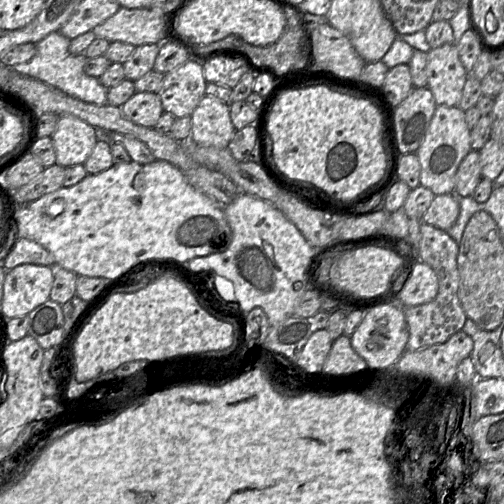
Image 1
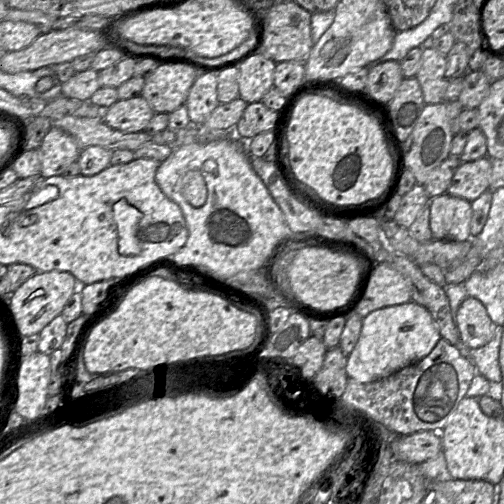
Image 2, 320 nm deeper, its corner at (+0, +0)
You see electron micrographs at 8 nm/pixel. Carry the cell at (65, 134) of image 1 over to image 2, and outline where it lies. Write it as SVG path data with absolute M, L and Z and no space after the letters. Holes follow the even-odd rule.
M52 126L37 149L41 161L40 176L60 176L81 152L80 145L68 133Z

